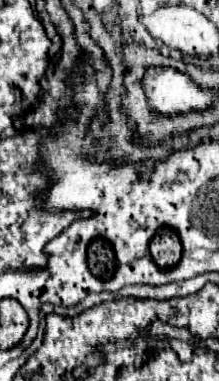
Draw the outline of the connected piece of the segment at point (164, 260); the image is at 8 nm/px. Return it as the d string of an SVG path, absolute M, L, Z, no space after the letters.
M162 227L150 241L150 253L158 267L174 267L182 257L182 243L172 227Z

